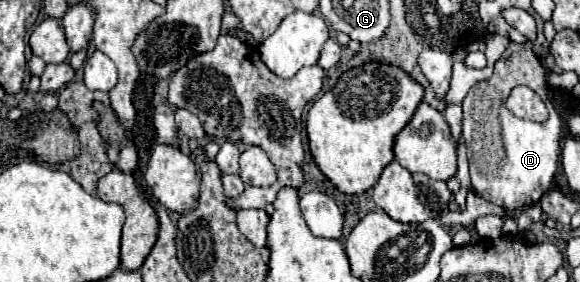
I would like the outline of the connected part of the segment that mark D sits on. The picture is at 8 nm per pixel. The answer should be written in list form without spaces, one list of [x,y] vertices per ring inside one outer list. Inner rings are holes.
[[[530,41],[526,45],[510,43],[502,57],[494,65],[494,75],[486,81],[476,83],[462,103],[462,133],[466,139],[470,179],[472,189],[482,199],[506,207],[510,211],[522,205],[534,205],[548,191],[554,181],[558,161],[560,161],[560,139],[562,139],[562,119],[548,101],[548,83],[544,67],[532,53]],[[518,85],[526,85],[542,95],[550,117],[544,123],[524,121],[514,117],[506,109],[506,97]]]

